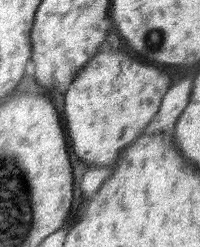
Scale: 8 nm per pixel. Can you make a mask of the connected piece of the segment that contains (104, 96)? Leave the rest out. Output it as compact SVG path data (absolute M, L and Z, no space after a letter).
M109 51L109 53L97 53L93 61L89 63L75 76L65 94L65 121L67 121L67 133L71 139L71 151L79 163L91 166L104 167L106 172L115 165L123 151L133 143L143 129L152 122L159 111L163 96L171 85L171 77L151 65L141 65L137 59L129 57L129 53L123 51Z

